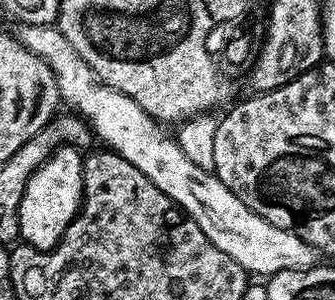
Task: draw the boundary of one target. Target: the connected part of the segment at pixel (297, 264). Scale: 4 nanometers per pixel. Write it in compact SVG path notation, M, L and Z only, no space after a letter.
M25 25L20 30L19 38L23 46L40 59L45 60L55 73L55 81L61 94L60 102L64 106L66 103L69 106L66 108L72 109L80 115L88 123L89 130L93 132L94 136L105 142L102 144L108 150L131 161L131 165L135 165L135 169L139 169L139 173L143 173L143 177L147 177L147 181L151 181L151 185L155 185L155 189L167 193L167 197L171 197L171 201L175 201L181 206L197 222L199 229L203 229L207 238L220 251L227 253L227 257L236 261L246 271L246 274L268 277L277 272L299 271L303 268L318 266L318 251L311 245L307 245L307 241L303 241L303 237L299 237L287 229L279 229L275 225L271 225L271 221L259 217L259 213L247 209L247 205L243 205L243 201L239 201L239 197L235 197L235 193L231 193L231 189L227 189L227 185L223 185L223 181L219 181L212 170L195 165L195 161L191 161L191 157L187 157L187 153L183 153L176 138L169 136L168 139L165 136L166 128L158 120L149 116L138 103L131 101L131 97L127 97L116 91L114 87L108 87L102 83L93 74L91 65L87 65L87 61L83 61L83 57L79 57L79 53L75 53L71 41L67 41L67 37L63 37L63 33L57 26Z

